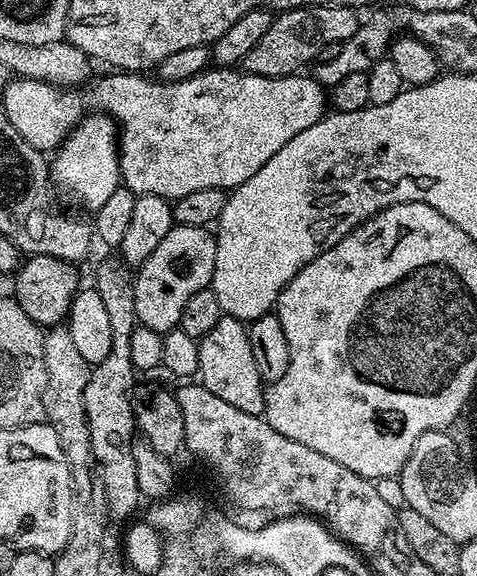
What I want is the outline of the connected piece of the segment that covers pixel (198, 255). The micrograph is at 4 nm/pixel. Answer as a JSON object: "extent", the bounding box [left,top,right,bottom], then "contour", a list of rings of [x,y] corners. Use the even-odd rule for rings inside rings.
{"extent":[132,224,215,334],"contour":[[[181,224],[173,226],[170,234],[166,234],[166,238],[162,238],[162,242],[158,242],[158,247],[135,269],[132,289],[134,290],[134,310],[139,327],[149,328],[161,334],[172,331],[180,323],[186,302],[198,291],[211,285],[215,269],[215,235],[202,226],[182,226]]]}

